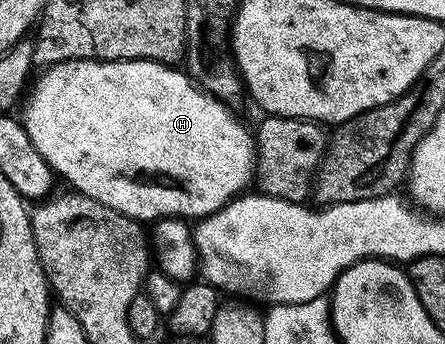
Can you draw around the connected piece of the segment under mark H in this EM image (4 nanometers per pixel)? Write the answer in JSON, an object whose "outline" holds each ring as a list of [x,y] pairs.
{"outline":[[[84,58],[78,62],[60,62],[54,66],[44,67],[36,75],[27,97],[24,99],[25,118],[23,125],[31,144],[43,156],[54,175],[66,178],[72,189],[79,194],[86,194],[91,200],[111,208],[128,218],[136,218],[142,224],[153,224],[160,218],[180,218],[186,220],[202,220],[209,215],[221,210],[230,201],[236,198],[246,189],[248,182],[255,178],[257,164],[257,148],[254,135],[232,114],[230,107],[220,98],[214,98],[212,94],[201,89],[184,69],[174,68],[164,62],[148,62],[147,60],[135,60],[134,62],[98,62],[91,58]]]}

